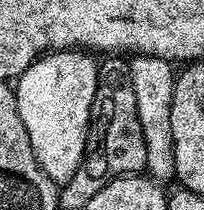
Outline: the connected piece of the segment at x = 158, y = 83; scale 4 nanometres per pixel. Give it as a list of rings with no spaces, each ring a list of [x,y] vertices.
[[[137,53],[128,61],[130,83],[138,103],[138,123],[142,123],[142,137],[146,139],[146,173],[153,181],[171,182],[176,176],[174,167],[174,135],[170,132],[170,103],[174,99],[177,70],[173,62]]]

